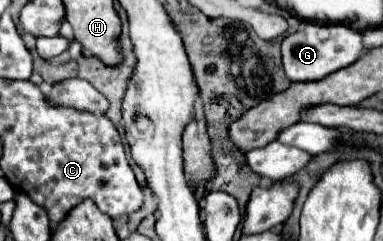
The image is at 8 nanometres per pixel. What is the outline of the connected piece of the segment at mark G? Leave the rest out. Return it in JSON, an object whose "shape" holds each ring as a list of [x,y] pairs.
{"shape":[[[307,22],[301,26],[299,32],[283,38],[283,44],[281,44],[283,68],[291,82],[311,82],[311,80],[325,78],[335,70],[351,66],[359,58],[363,48],[365,44],[361,40],[361,32],[355,32],[343,24]]]}

